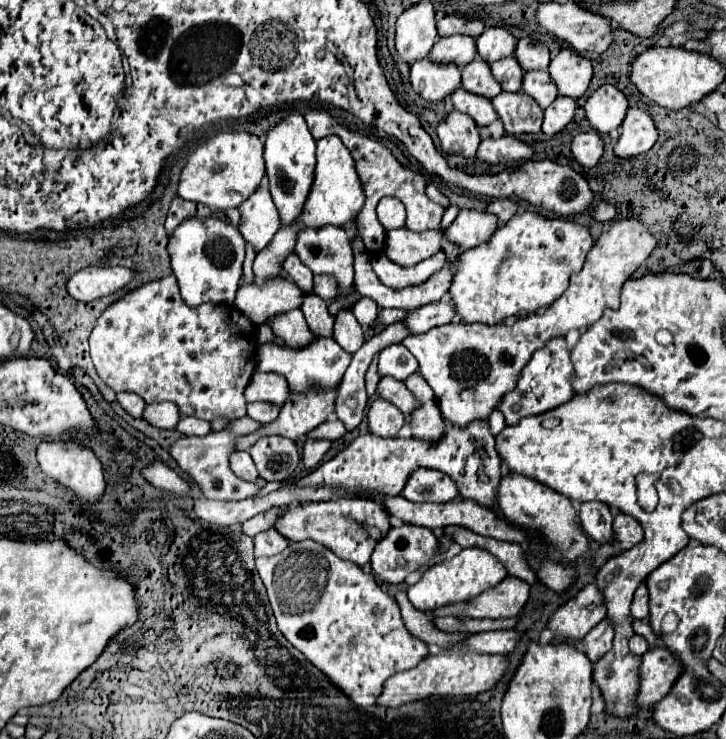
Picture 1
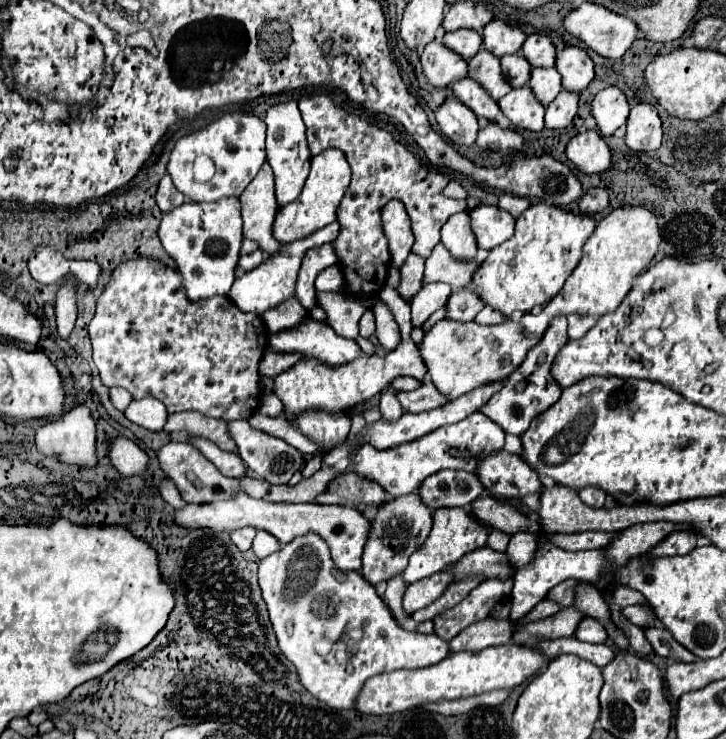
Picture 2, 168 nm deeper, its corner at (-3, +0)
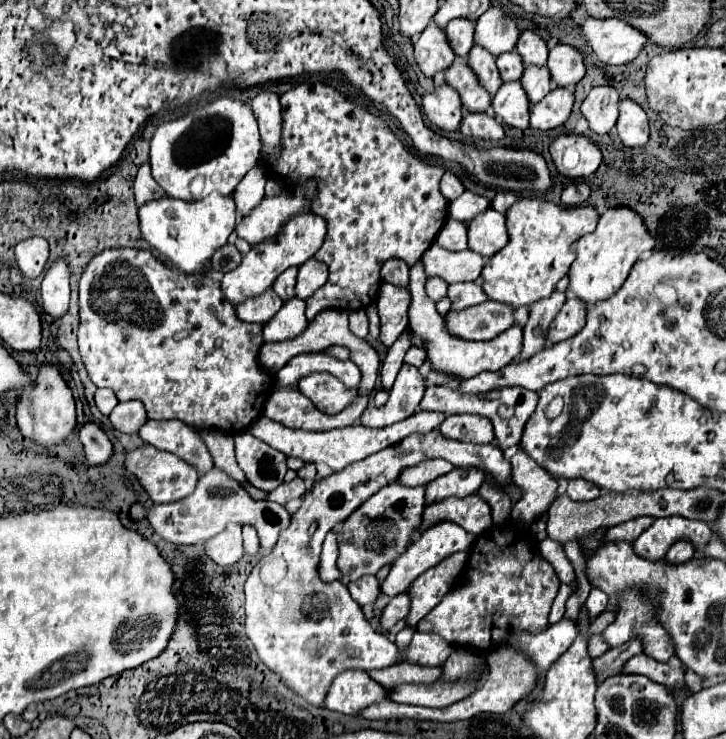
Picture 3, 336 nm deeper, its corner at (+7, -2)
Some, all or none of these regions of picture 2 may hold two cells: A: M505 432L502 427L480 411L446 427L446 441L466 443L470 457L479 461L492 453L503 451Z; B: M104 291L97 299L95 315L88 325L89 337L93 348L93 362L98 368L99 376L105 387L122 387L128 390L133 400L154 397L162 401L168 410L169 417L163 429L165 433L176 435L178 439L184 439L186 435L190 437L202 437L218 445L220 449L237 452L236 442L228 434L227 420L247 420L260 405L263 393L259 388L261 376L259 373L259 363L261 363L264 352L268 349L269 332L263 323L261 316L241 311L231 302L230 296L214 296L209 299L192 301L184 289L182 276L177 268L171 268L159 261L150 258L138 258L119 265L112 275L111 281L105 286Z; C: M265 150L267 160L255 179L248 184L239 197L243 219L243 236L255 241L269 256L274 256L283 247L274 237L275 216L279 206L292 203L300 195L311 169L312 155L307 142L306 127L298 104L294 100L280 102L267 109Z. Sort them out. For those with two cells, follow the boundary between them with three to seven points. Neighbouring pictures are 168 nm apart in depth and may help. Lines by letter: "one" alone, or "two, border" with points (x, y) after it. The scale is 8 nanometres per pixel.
A: one
B: two, border (169, 414), (183, 410), (196, 410), (207, 416), (226, 420)
C: two, border (266, 161), (272, 171), (273, 194), (279, 205)

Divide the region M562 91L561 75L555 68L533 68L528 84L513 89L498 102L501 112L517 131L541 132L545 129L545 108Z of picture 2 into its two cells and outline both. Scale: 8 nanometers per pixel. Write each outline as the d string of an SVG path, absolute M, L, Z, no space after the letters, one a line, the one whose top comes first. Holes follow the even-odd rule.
M533 68L528 85L544 108L562 91L561 75L555 68Z
M528 84L513 89L498 102L501 112L517 131L541 132L545 129L545 108Z

